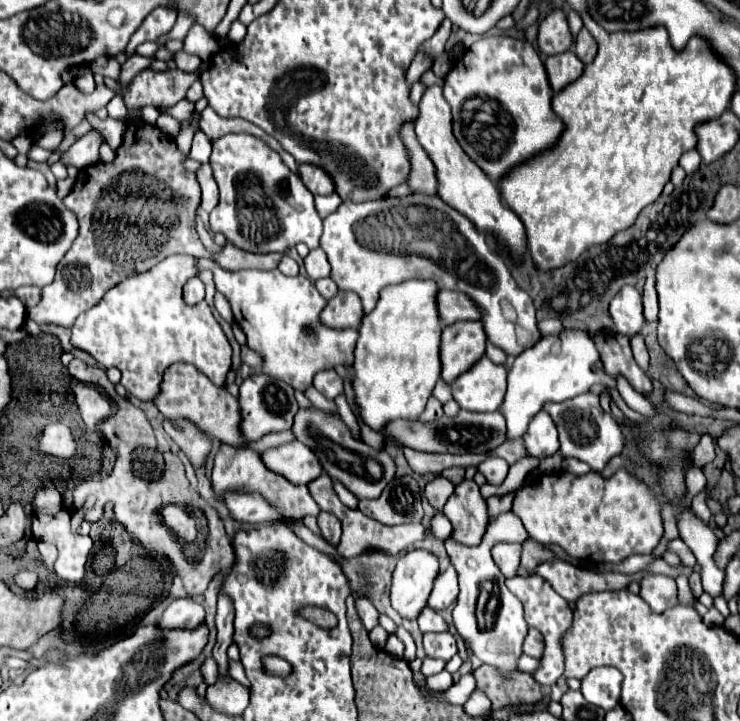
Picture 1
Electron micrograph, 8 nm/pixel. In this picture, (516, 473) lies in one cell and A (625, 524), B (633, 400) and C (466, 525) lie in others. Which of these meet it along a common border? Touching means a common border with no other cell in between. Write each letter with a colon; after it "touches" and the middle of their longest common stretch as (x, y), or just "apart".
A: touches (522, 487)
B: apart
C: touches (481, 494)

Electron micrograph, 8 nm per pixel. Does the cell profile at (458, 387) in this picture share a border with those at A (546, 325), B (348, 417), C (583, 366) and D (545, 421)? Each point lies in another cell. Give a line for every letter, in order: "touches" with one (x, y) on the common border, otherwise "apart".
A: apart
B: apart
C: touches (505, 388)
D: apart

